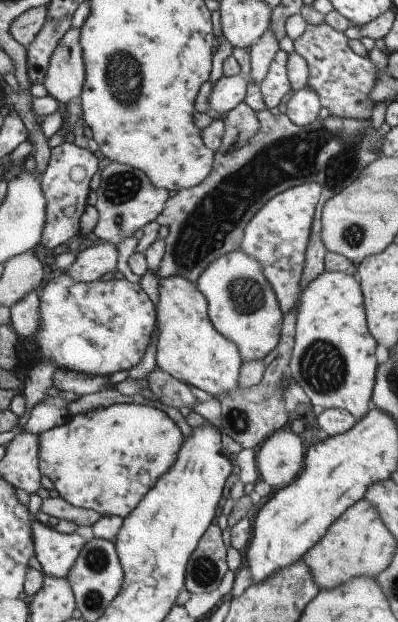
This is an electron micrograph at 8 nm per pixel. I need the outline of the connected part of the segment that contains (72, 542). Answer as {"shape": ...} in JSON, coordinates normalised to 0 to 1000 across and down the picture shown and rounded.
{"shape":[[[75,823],[75,850],[85,889],[116,924],[166,929],[221,859],[201,854],[156,857],[98,839]]]}

